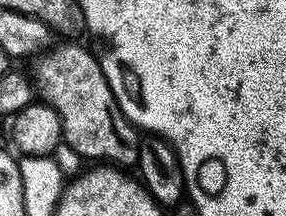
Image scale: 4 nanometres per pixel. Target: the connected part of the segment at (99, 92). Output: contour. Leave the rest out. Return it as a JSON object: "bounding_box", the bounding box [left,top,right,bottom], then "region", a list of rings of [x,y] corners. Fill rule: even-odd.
{"bounding_box":[28,40,139,164],"region":[[[61,40],[58,46],[51,47],[42,56],[38,66],[30,68],[28,77],[36,97],[57,114],[66,147],[69,145],[89,158],[97,158],[93,160],[110,160],[117,164],[136,163],[139,149],[137,127],[121,112],[111,92],[111,84],[107,84],[107,76],[98,55],[73,42],[76,41]]]}

